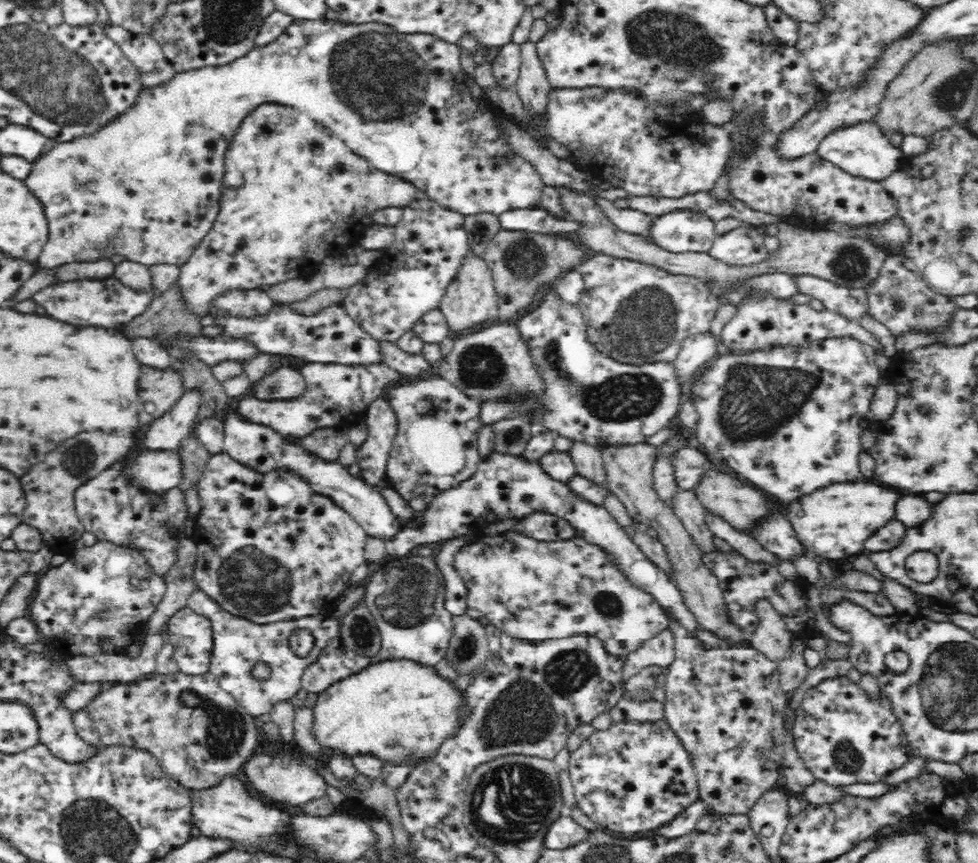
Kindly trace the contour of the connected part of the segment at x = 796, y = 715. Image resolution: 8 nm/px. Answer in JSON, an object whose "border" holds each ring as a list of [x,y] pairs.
{"border":[[[847,674],[826,677],[803,692],[799,705],[793,710],[791,738],[794,750],[812,771],[812,775],[817,780],[832,786],[883,782],[891,776],[890,772],[899,770],[913,757],[912,747],[908,744],[908,735],[892,707],[890,697],[882,690],[878,696],[868,694],[860,683],[851,682]]]}

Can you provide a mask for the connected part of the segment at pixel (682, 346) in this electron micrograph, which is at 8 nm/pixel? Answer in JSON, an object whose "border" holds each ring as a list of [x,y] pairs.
{"border":[[[702,332],[688,338],[680,339],[676,358],[673,364],[676,382],[680,385],[688,382],[702,370],[707,362],[723,347],[719,338],[714,338],[709,332]]]}

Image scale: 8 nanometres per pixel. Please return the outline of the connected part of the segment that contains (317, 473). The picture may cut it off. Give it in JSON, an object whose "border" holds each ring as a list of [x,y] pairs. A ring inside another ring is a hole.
{"border":[[[233,409],[224,416],[223,421],[225,432],[224,453],[230,456],[230,458],[237,460],[240,464],[243,464],[260,474],[274,472],[274,470],[293,472],[293,474],[299,476],[302,480],[305,480],[307,486],[310,487],[314,493],[328,497],[328,499],[334,502],[334,505],[337,505],[345,512],[348,512],[354,520],[365,529],[368,536],[392,540],[403,527],[404,522],[400,522],[399,518],[391,512],[391,509],[388,507],[388,504],[384,501],[384,498],[380,493],[378,493],[372,485],[366,483],[361,476],[356,477],[350,474],[348,468],[345,465],[341,465],[337,460],[327,461],[326,459],[322,459],[322,457],[316,455],[316,453],[306,451],[306,448],[302,447],[302,444],[298,444],[295,438],[285,437],[282,433],[266,425],[254,424],[240,416]]]}

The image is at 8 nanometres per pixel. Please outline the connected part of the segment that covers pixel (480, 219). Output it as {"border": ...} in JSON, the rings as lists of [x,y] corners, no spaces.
{"border":[[[490,213],[466,215],[465,227],[469,232],[472,254],[479,258],[482,258],[492,237],[502,229],[498,222],[498,215]]]}

